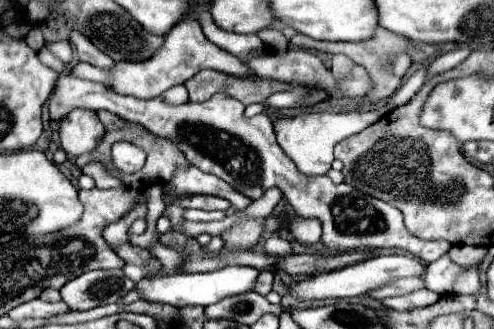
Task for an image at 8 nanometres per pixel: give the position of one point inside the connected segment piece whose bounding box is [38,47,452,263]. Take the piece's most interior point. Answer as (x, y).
(213, 135)

